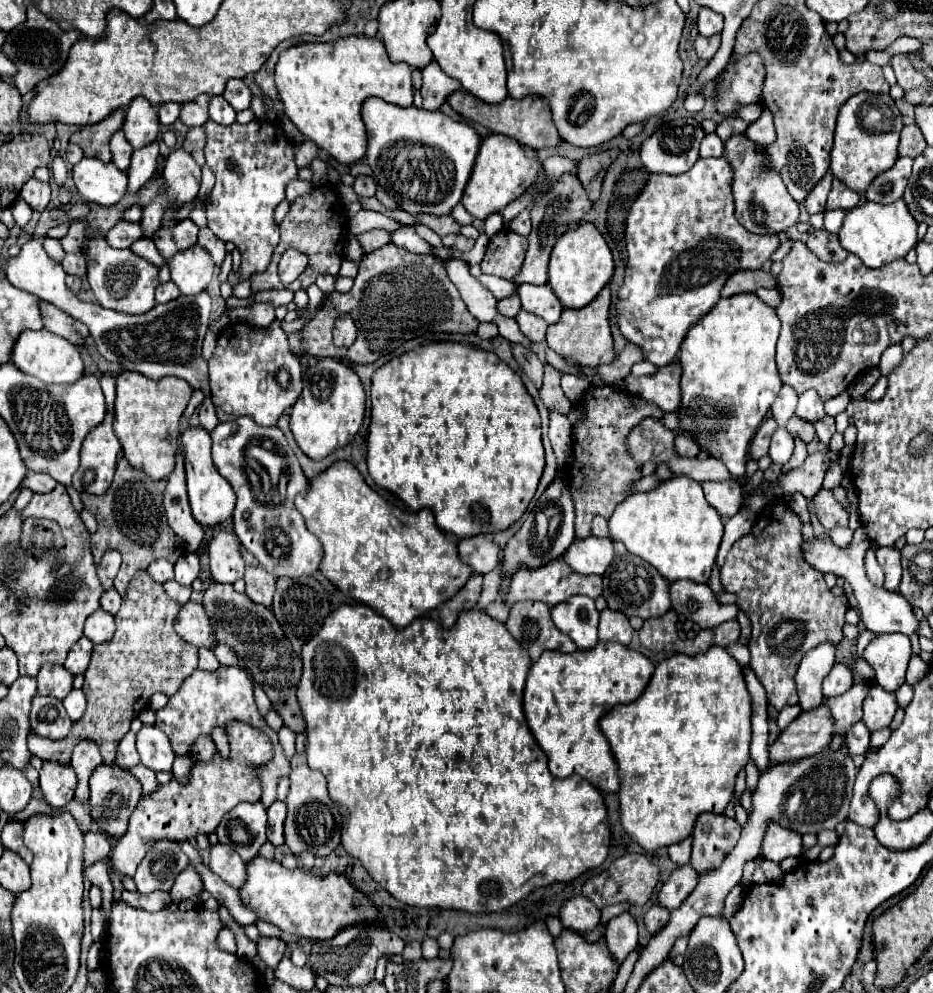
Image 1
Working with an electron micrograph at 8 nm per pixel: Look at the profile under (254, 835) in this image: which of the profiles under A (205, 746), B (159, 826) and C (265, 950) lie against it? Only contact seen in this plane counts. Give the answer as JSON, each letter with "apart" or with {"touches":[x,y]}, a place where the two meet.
{"A":"apart","B":{"touches":[234,807]},"C":"apart"}

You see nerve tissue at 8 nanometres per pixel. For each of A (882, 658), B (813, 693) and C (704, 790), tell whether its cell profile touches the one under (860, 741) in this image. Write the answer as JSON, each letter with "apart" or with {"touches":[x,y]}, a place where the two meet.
{"A":"apart","B":"apart","C":"apart"}

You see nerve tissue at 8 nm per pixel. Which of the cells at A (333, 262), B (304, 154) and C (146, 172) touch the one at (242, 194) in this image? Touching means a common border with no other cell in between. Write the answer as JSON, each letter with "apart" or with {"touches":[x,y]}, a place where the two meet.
{"A":{"touches":[261,271]},"B":{"touches":[293,157]},"C":"apart"}

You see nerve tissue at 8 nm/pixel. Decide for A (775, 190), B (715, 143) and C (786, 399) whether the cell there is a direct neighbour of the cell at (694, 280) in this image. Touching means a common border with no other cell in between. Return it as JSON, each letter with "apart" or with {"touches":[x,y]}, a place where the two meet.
{"A":{"touches":[733,204]},"B":{"touches":[711,156]},"C":"apart"}

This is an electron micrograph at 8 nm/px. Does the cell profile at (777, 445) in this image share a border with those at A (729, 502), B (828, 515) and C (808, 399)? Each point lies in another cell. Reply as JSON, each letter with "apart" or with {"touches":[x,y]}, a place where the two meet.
{"A":"apart","B":"apart","C":"apart"}

